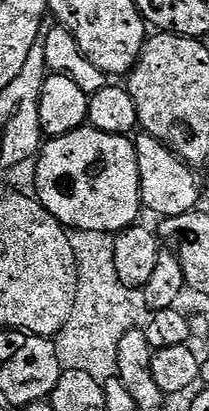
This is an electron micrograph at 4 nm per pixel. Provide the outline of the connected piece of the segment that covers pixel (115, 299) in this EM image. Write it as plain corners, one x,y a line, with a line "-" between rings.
75,230
69,236
78,263
77,297
68,323
64,323
53,343
63,369
88,371
88,375
99,379
114,379
118,375
120,339
147,320
146,294
142,289
129,289
120,283
111,234

